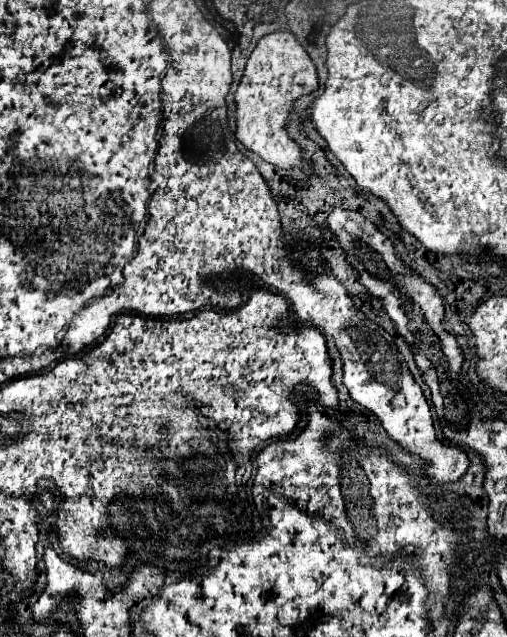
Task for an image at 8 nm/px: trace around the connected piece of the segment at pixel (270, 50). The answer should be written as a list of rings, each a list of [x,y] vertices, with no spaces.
[[[274,31],[264,35],[242,75],[242,81],[234,93],[236,101],[236,137],[238,141],[252,153],[260,155],[264,161],[278,165],[278,167],[300,167],[306,173],[312,173],[308,163],[300,157],[300,147],[284,133],[288,115],[294,107],[294,101],[300,95],[312,93],[318,87],[318,75],[312,59],[304,51],[304,47],[296,41],[294,33],[290,31]]]

